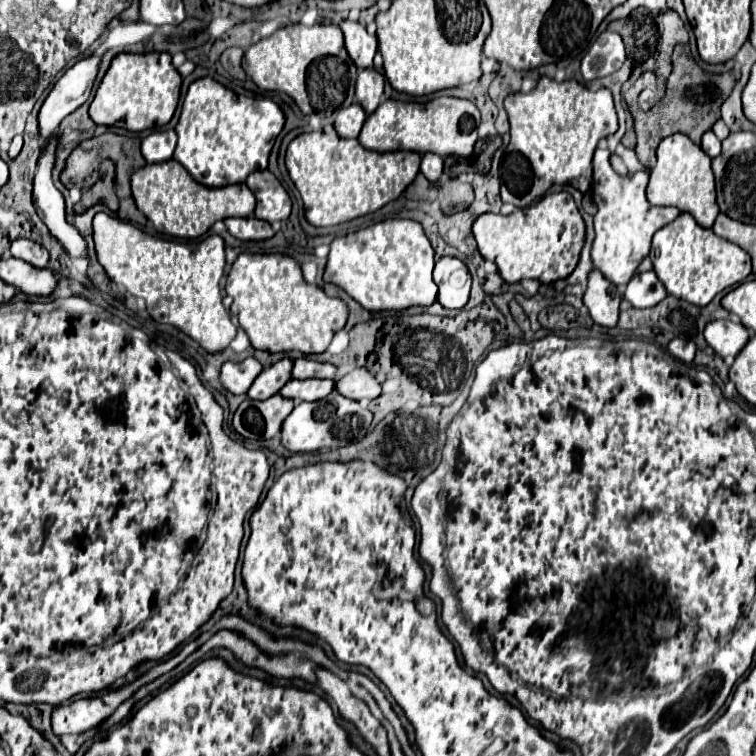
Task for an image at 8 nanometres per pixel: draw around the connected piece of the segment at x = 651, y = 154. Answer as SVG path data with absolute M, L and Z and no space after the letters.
M683 47L675 49L673 55L673 73L667 79L667 93L665 97L651 107L649 111L641 111L637 101L629 97L629 111L635 119L635 133L637 133L637 157L639 161L651 169L655 165L655 149L657 145L673 135L673 133L685 133L693 143L699 145L701 135L713 127L713 123L721 115L721 103L731 95L731 89L735 85L735 77L731 73L705 73L701 67L683 53Z

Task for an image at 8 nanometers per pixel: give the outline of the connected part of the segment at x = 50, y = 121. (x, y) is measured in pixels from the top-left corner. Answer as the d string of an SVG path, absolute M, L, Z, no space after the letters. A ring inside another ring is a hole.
M91 55L87 59L77 61L55 83L55 87L51 89L39 111L41 147L45 147L45 139L53 139L53 135L57 135L61 121L89 99L93 81L97 77L97 67L99 57Z

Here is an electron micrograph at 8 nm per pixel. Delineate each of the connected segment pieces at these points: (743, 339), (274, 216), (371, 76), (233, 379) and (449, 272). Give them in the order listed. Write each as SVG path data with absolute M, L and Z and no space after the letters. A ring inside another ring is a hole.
M723 319L723 321L713 321L705 327L705 339L715 349L717 355L735 357L749 341L749 331L741 323Z
M253 171L247 177L247 187L257 197L255 217L263 221L285 221L291 215L291 199L277 177L267 171Z
M361 69L355 87L357 87L357 101L363 105L367 115L371 115L381 103L385 77L375 69Z
M247 357L241 363L227 361L221 367L221 381L227 391L235 395L243 395L245 391L249 391L249 387L253 385L253 379L257 379L261 371L263 371L263 365L255 357Z
M443 257L437 261L433 279L439 287L437 301L447 309L463 309L471 293L471 273L467 265L457 257Z

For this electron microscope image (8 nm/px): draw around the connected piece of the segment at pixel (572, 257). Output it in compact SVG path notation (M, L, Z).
M561 191L545 195L539 203L517 209L511 215L483 213L473 223L473 235L483 259L495 261L499 275L507 283L537 279L549 285L557 279L565 279L575 269L585 241L585 223L573 197Z

